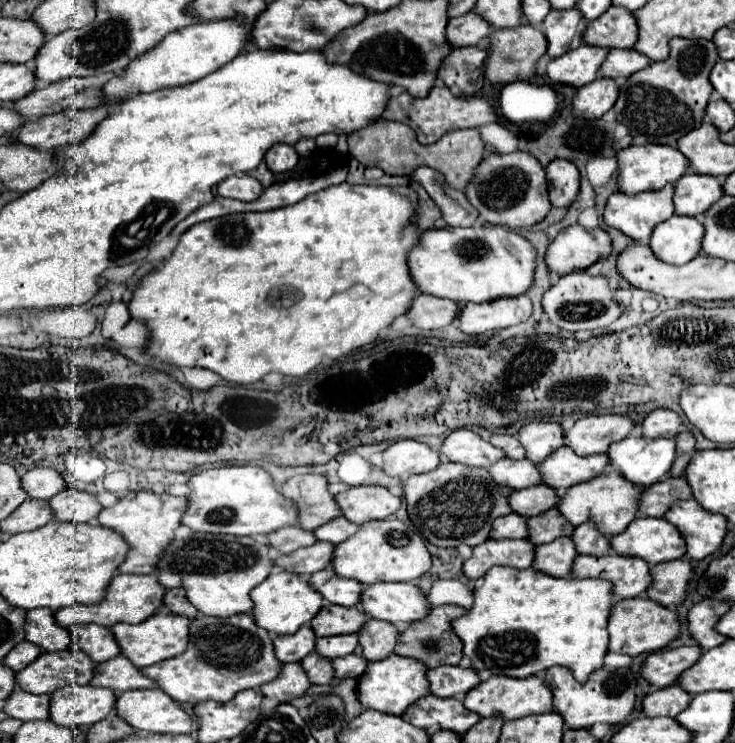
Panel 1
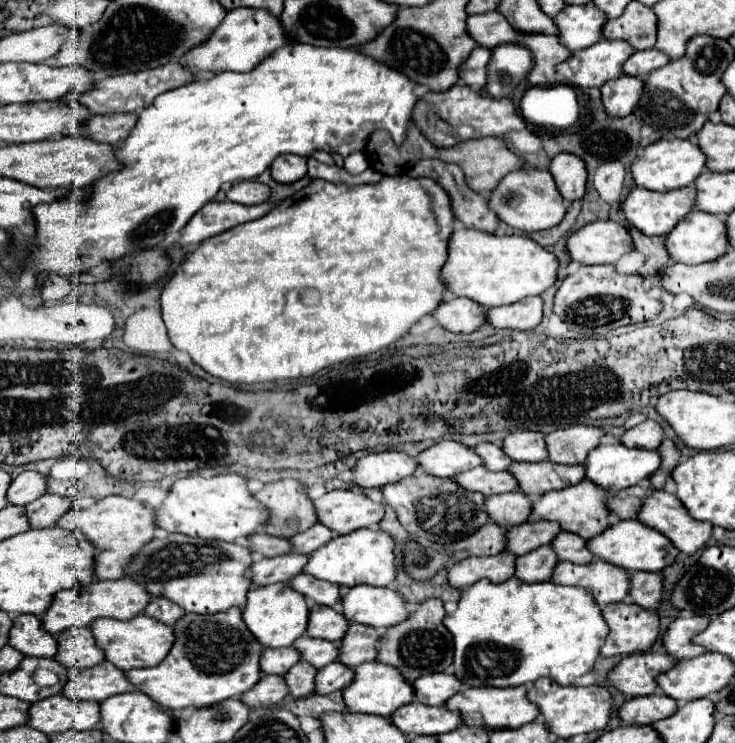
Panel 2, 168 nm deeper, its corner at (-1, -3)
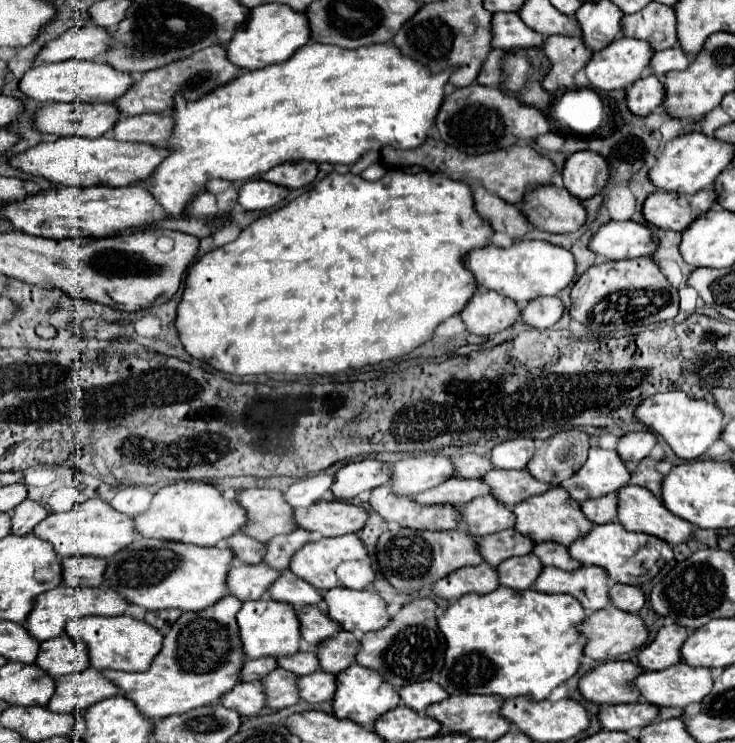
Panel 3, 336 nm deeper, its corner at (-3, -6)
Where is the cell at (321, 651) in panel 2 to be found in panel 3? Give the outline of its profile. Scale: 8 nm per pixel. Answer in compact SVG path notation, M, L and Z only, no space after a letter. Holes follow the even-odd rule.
M312 650L306 652L296 652L292 658L278 658L278 668L284 668L296 676L304 676L304 674L312 674L320 668L318 658Z

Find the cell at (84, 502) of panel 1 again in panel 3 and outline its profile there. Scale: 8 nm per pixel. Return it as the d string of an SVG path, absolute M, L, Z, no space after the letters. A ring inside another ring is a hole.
M34 500L20 502L20 506L16 506L14 512L12 512L10 534L14 534L14 536L26 536L26 534L30 534L32 528L42 518L46 518L46 514L48 514L48 510L44 506L40 506L38 502L34 502Z

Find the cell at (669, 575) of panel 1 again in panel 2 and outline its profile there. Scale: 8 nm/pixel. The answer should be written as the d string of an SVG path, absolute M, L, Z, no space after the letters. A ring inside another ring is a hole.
M636 571L632 575L632 589L630 599L646 609L656 609L662 601L664 591L664 575L662 573L648 573L648 571Z

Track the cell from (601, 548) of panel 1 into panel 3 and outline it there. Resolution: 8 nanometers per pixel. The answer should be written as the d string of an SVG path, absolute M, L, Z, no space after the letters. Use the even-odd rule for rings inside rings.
M556 542L536 544L536 546L532 548L532 554L538 556L538 560L540 560L544 566L554 566L554 568L560 568L560 570L576 570L576 568L580 566L576 560L572 560L572 558L568 556L568 548L556 544Z

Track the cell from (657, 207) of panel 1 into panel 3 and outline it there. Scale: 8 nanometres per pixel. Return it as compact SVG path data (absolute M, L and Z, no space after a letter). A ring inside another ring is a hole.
M712 188L700 190L700 194L676 194L658 190L644 202L644 218L648 224L682 232L700 214L706 214L716 204L716 192Z

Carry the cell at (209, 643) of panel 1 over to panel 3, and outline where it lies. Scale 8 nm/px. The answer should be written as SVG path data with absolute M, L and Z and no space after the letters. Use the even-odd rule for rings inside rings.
M226 594L216 604L196 614L182 612L164 636L164 646L146 672L116 672L104 670L104 678L122 690L122 696L132 700L140 714L148 720L160 720L172 714L184 714L192 708L212 704L240 682L242 650L236 626L236 614L242 602Z

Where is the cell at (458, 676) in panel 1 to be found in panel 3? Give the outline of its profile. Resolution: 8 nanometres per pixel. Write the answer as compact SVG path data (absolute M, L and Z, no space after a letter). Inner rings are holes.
M432 680L402 686L398 690L398 694L402 698L402 704L416 712L424 712L426 706L440 702L440 700L444 700L444 696L448 696L448 692L440 690L440 686L436 686L436 682L432 682Z

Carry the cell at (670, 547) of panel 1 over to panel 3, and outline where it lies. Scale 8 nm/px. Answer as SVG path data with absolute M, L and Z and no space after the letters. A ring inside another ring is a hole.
M618 522L592 526L588 534L574 540L568 548L568 554L578 560L580 564L594 564L606 570L608 578L616 584L630 584L630 586L642 586L644 580L654 578L660 568L672 560L672 548L668 542L640 532L628 532Z

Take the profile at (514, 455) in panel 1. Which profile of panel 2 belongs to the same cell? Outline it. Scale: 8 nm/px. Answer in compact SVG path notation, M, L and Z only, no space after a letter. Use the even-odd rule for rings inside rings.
M480 443L474 451L484 459L484 465L490 467L490 471L504 471L506 467L512 465L512 459L502 451L500 445Z

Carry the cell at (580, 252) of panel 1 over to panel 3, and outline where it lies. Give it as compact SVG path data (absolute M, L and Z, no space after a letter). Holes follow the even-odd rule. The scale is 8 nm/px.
M608 222L590 240L590 250L608 260L626 260L654 254L658 238L654 230L638 222Z

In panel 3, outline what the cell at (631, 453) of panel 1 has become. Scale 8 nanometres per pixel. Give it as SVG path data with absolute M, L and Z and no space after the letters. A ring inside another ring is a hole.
M592 446L588 452L586 464L562 486L568 490L570 498L576 502L584 502L588 498L598 498L610 492L620 490L630 482L630 470L620 460L614 450L602 450Z

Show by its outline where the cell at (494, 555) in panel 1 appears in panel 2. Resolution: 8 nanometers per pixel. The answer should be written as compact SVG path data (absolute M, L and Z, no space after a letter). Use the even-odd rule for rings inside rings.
M502 551L492 557L466 557L448 569L448 581L452 587L464 589L478 579L490 579L502 583L514 575L516 557L510 551Z

